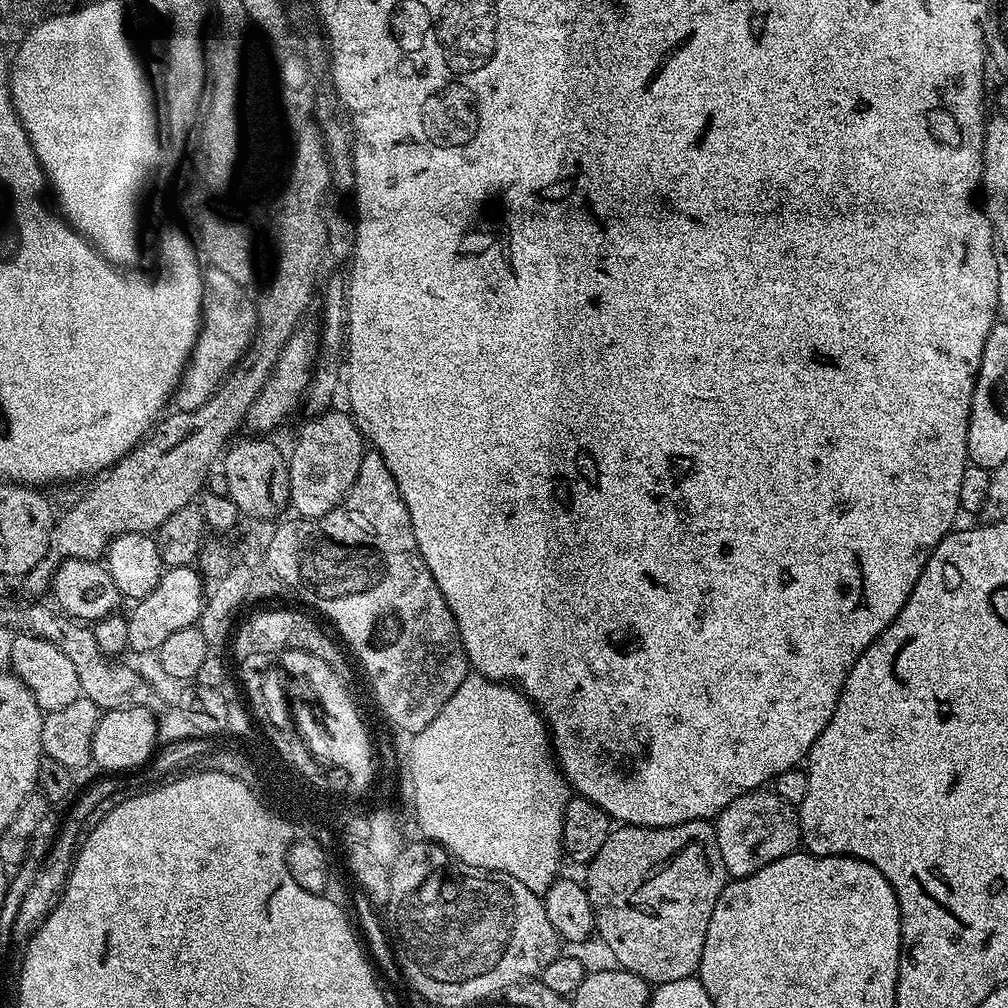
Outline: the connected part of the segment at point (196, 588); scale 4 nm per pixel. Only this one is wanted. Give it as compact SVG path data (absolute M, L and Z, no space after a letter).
M186 564L177 568L165 567L161 571L158 586L154 586L154 590L150 590L150 594L146 594L142 599L135 601L131 605L132 613L127 613L128 648L136 652L159 653L162 642L166 642L166 638L170 638L170 634L176 633L177 630L186 630L199 625L203 605L204 583L199 571L195 567Z

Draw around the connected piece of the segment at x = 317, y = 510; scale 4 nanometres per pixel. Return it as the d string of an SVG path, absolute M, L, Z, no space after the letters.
M326 410L308 421L300 430L288 456L289 505L299 517L325 516L344 499L357 478L366 444L352 417L345 411Z

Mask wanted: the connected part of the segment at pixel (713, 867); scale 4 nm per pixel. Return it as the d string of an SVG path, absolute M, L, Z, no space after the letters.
M691 820L665 828L639 828L633 824L617 827L586 865L586 872L596 932L614 950L619 967L638 974L652 986L687 980L699 973L706 926L710 926L714 902L718 902L730 879L722 862L722 850L718 850L715 823Z

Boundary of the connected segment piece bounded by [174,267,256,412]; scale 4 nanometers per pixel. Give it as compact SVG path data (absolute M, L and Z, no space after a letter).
M209 267L203 273L204 302L200 317L200 332L196 336L196 345L192 348L192 357L180 375L180 382L174 393L174 405L177 412L198 410L216 393L216 387L227 378L236 363L244 357L245 350L252 344L256 334L256 306L253 297L248 297L246 288L224 274L222 270Z

